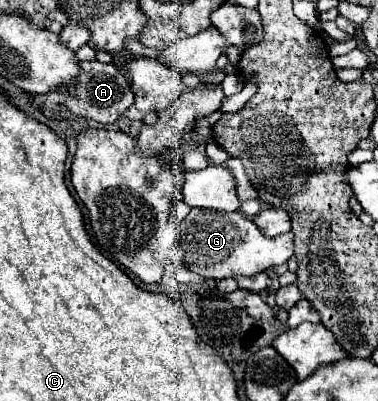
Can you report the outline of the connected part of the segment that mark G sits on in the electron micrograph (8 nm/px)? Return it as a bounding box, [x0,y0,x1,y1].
[178,209,294,281]

